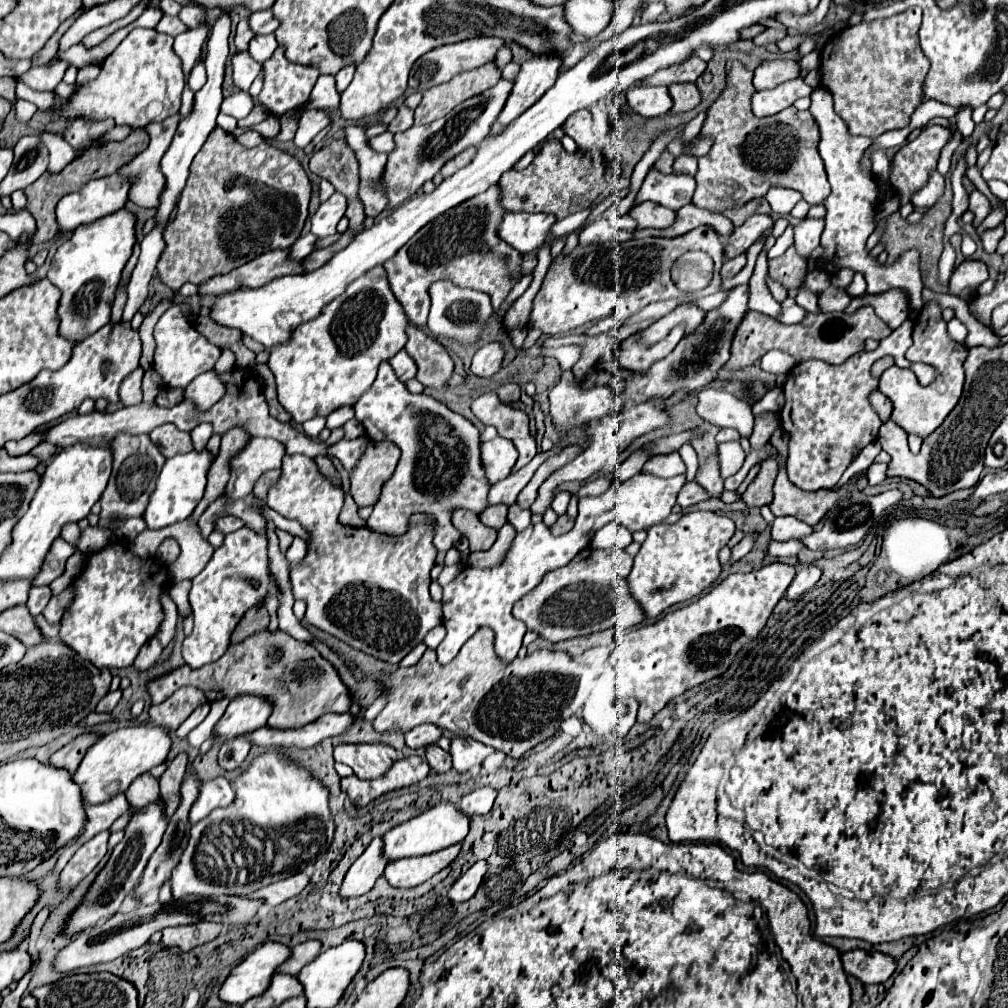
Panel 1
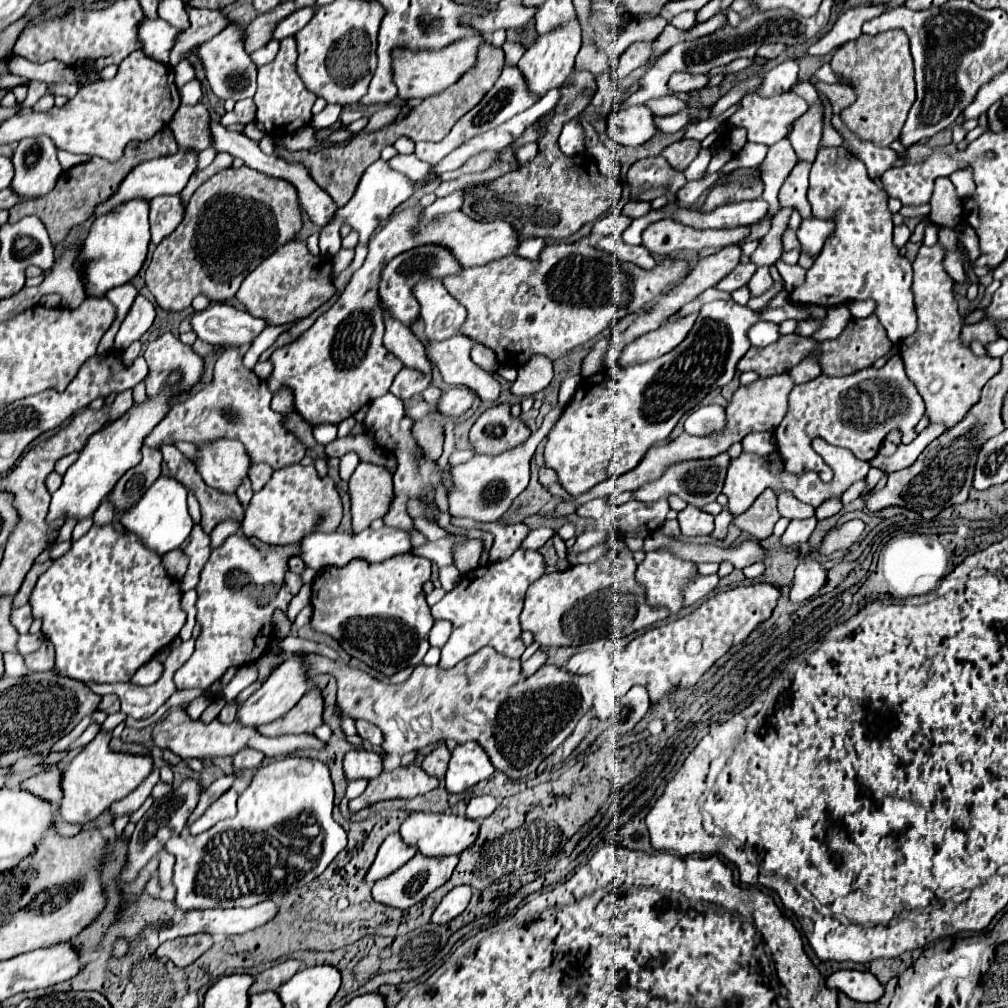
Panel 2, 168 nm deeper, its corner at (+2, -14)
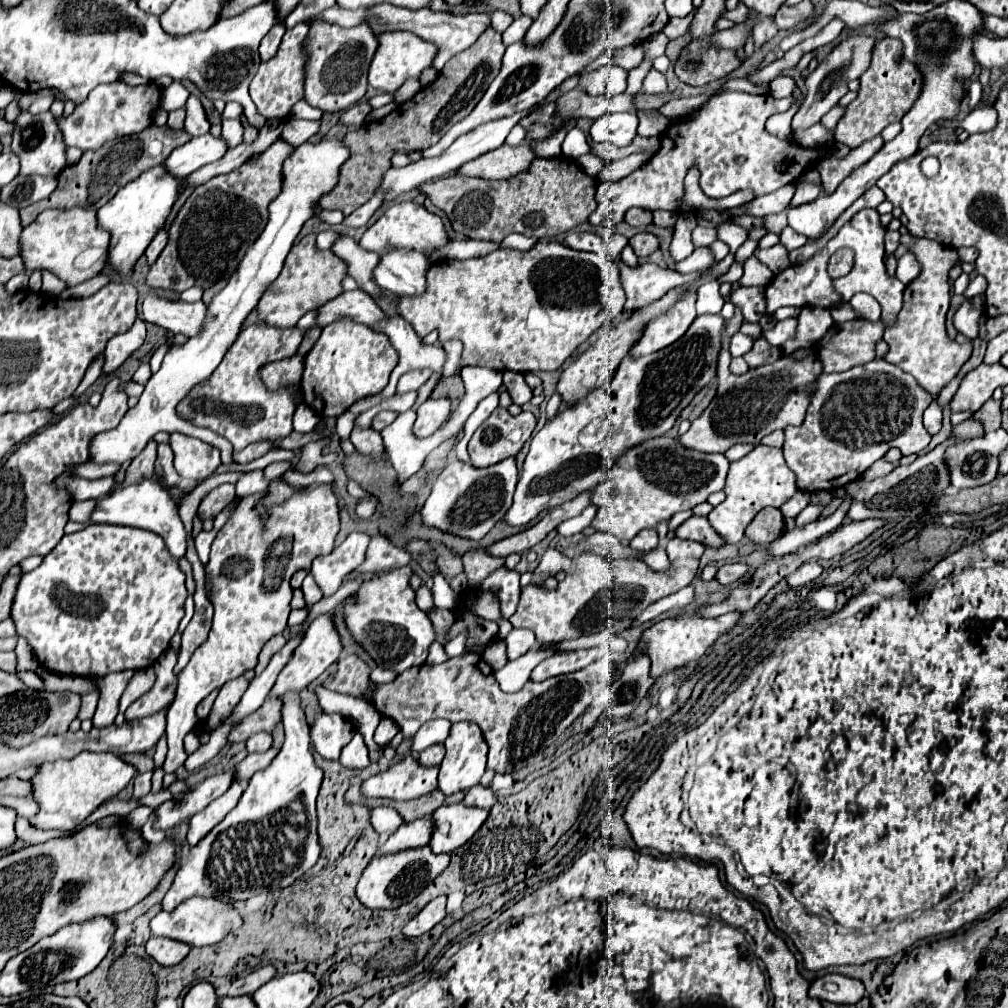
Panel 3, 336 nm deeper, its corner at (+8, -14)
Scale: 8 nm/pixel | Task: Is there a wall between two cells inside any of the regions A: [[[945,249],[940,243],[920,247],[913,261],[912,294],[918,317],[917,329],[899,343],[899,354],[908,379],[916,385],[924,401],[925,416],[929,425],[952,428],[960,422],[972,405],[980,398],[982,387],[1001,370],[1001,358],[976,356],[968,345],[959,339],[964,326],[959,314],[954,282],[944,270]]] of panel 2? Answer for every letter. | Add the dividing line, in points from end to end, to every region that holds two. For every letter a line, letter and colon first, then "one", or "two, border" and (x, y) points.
A: one

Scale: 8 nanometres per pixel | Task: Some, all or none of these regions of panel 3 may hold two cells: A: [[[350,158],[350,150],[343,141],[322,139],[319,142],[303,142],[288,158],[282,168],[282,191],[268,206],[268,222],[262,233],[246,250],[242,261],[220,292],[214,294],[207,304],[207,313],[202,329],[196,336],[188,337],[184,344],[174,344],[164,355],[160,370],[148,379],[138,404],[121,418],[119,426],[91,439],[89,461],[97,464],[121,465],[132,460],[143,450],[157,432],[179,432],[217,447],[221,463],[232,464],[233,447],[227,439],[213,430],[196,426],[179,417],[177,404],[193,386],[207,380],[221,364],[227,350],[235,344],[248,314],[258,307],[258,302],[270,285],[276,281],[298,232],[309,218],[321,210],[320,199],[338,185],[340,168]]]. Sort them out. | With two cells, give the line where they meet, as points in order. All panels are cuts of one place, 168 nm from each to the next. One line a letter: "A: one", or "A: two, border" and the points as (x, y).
A: one

